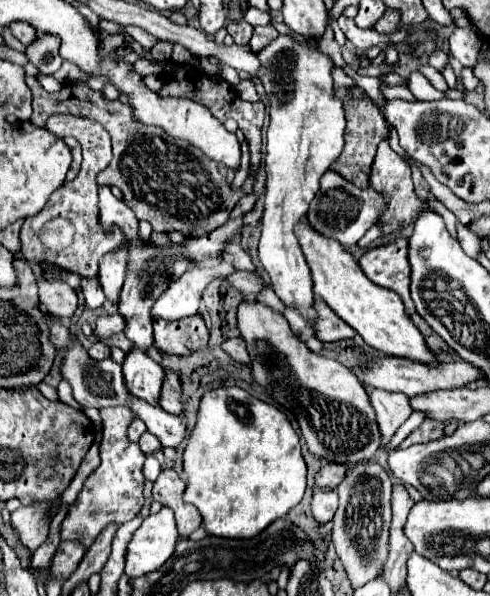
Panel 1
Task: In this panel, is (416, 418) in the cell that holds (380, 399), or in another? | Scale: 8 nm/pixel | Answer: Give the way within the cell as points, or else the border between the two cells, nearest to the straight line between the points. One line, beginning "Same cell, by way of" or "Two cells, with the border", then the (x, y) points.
Two cells, with the border (386, 448), (387, 444), (389, 444), (391, 438), (393, 438), (393, 435), (395, 434), (397, 429), (411, 416), (411, 414), (414, 411)

